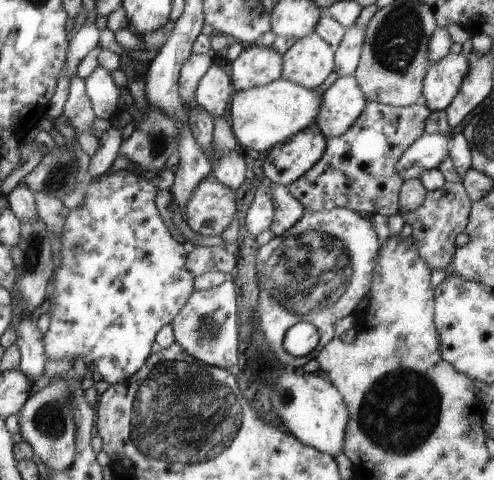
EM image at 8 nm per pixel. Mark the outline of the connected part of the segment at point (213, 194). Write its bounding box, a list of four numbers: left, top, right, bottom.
[184,176,238,236]

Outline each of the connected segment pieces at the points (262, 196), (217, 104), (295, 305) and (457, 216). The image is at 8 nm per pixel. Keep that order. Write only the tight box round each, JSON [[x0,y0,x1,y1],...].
[[246,181,274,236],[195,63,233,117],[258,207,380,370],[401,181,473,272]]

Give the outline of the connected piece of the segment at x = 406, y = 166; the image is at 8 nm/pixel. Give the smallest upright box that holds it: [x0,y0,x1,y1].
[396,133,451,180]

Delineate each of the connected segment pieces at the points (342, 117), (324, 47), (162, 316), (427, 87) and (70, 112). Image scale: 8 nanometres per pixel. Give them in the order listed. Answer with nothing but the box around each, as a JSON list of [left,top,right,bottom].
[[315,75,367,139],[281,32,336,89],[44,169,194,385],[422,52,468,112],[62,74,102,139]]

